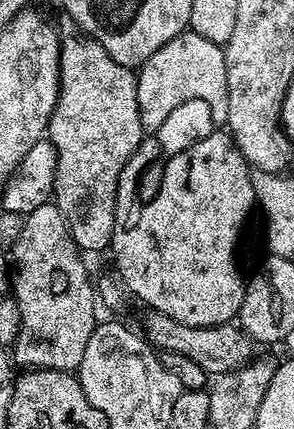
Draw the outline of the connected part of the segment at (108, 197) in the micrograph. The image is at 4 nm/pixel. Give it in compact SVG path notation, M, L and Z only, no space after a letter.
M83 32L75 33L65 33L60 40L60 95L48 122L47 137L56 149L56 178L52 181L54 204L62 212L70 236L80 251L107 251L112 245L118 180L130 156L134 156L145 141L146 131L138 112L136 74L118 64L98 40Z

